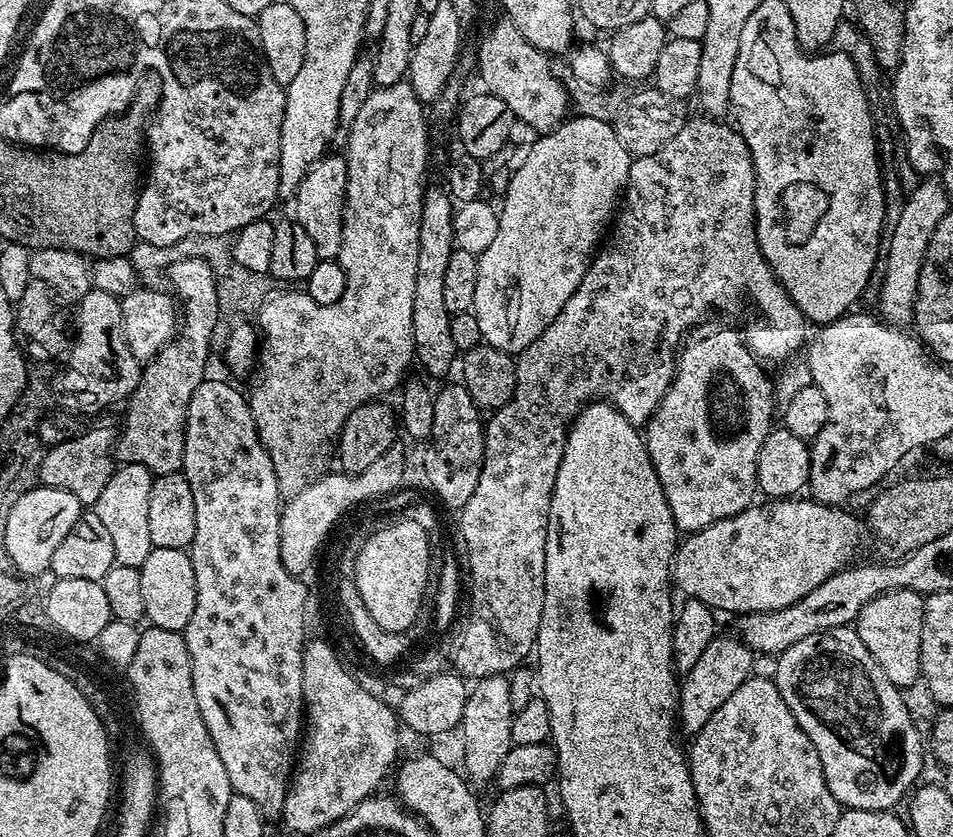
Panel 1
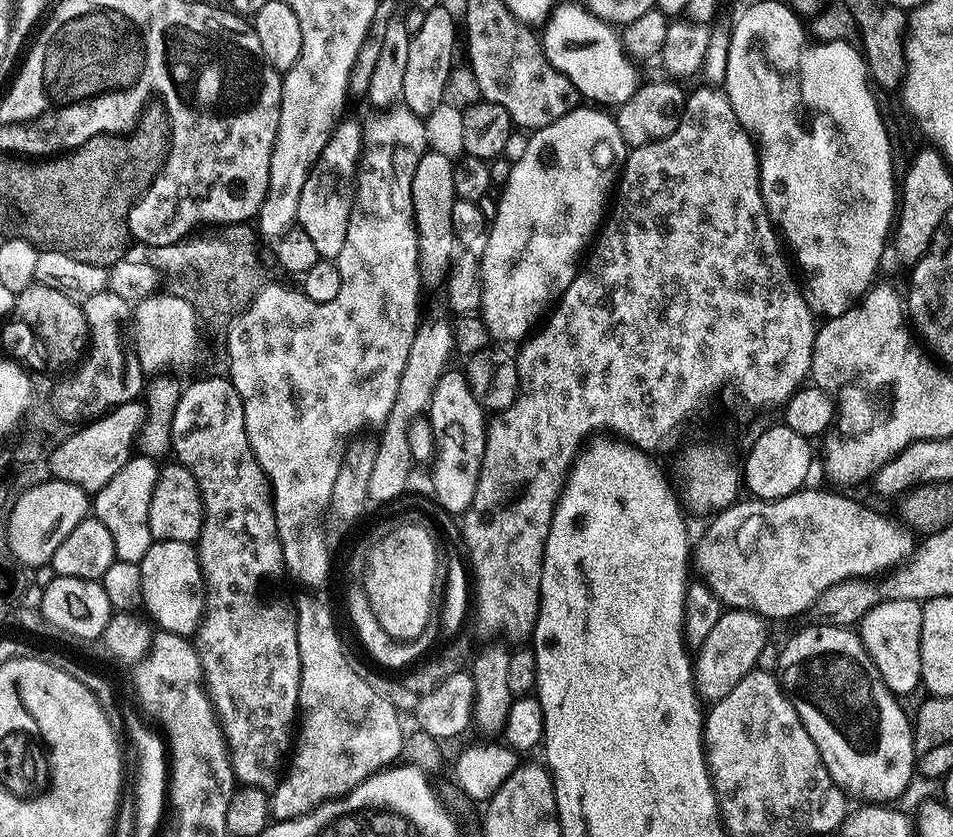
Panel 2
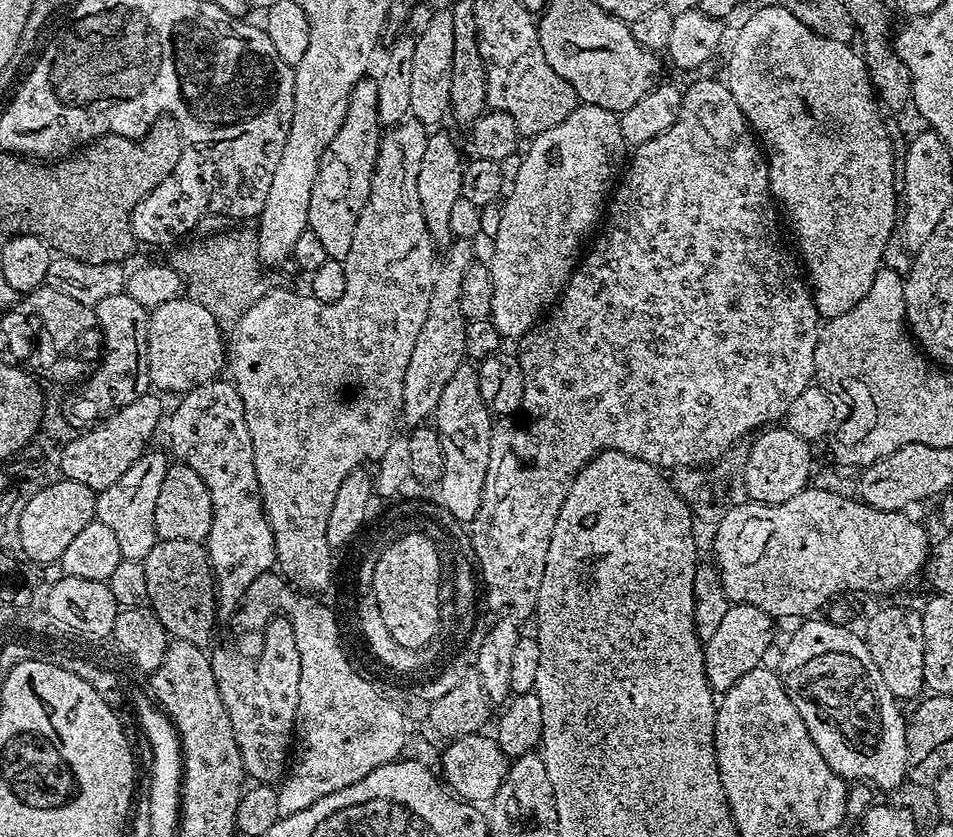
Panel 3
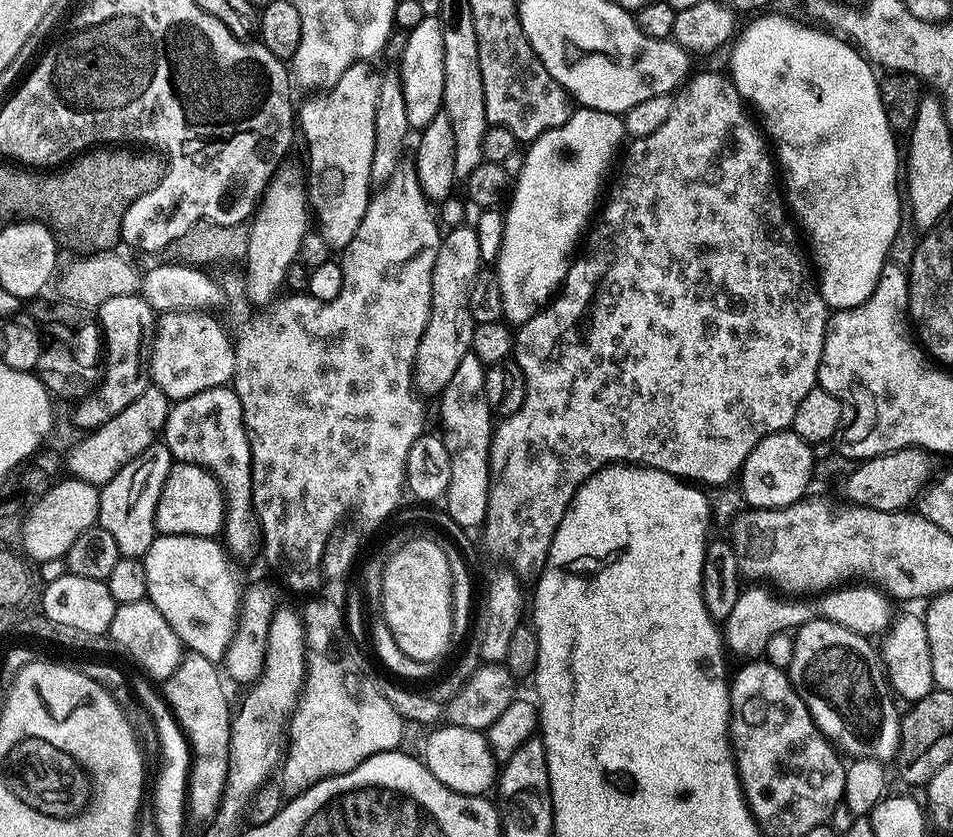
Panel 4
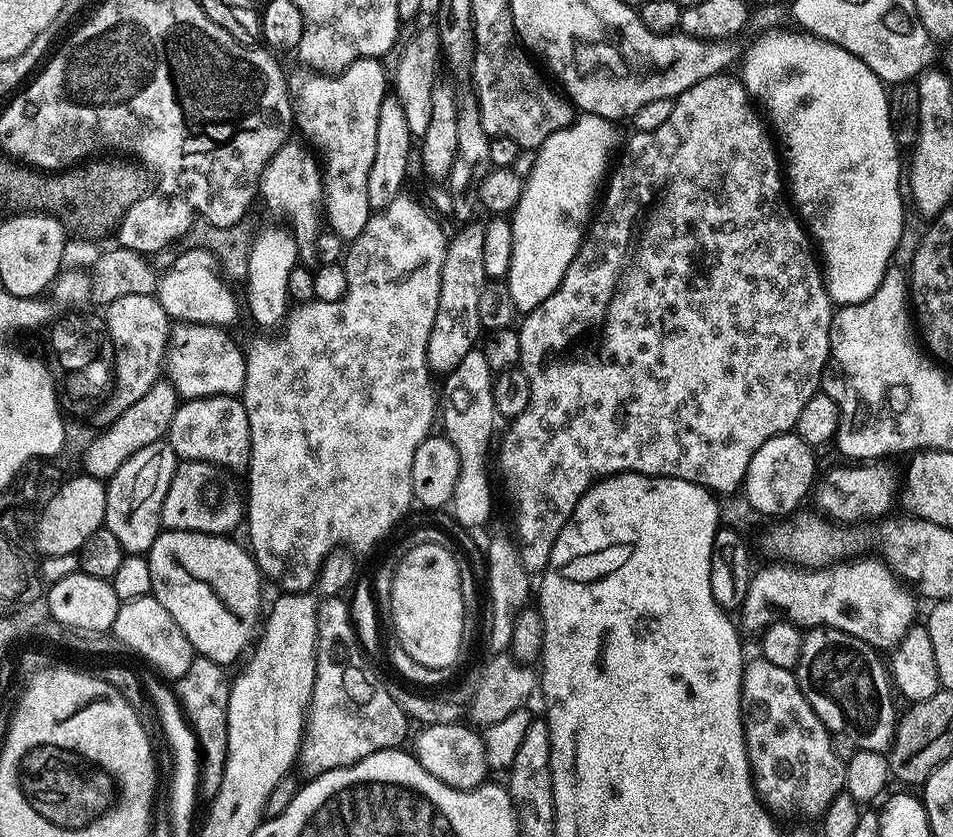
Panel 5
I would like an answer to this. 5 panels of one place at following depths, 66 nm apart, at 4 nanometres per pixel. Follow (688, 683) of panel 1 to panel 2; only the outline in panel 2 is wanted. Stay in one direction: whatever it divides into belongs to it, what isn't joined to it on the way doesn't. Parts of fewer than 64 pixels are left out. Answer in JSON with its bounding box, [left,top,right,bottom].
[694,608,770,702]

